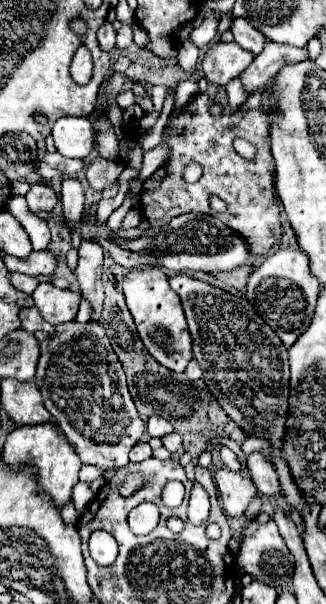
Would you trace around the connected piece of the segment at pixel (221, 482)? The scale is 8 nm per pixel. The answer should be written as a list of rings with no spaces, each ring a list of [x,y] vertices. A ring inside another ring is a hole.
[[[220,468],[214,472],[214,482],[220,492],[222,508],[228,516],[240,516],[250,500],[256,496],[256,486],[244,472]]]

